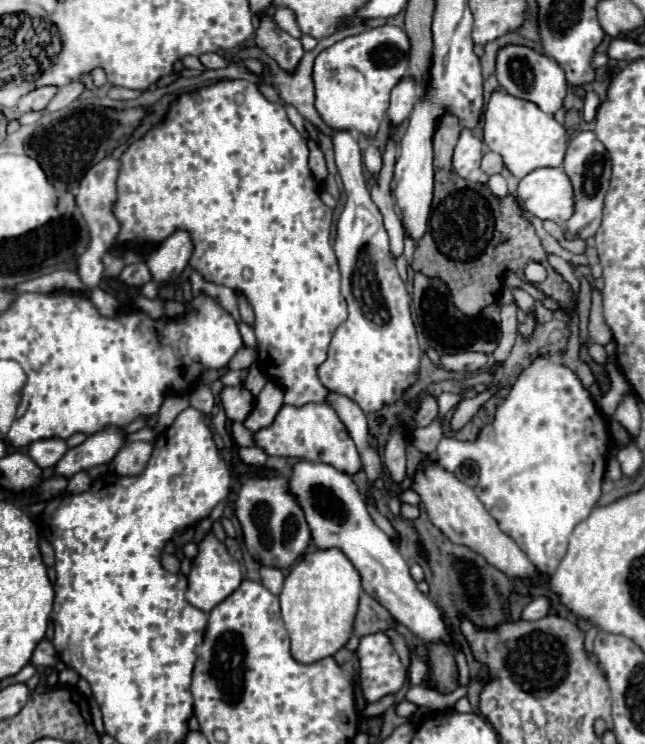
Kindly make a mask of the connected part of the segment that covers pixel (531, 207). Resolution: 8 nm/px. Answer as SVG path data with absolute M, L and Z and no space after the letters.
M536 168L516 188L520 206L540 220L566 222L574 212L572 186L562 168Z

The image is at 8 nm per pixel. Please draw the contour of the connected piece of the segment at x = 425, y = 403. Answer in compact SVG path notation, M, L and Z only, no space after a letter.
M426 394L420 404L418 404L418 410L414 414L414 428L422 428L422 426L428 426L434 418L438 416L438 402L432 394Z

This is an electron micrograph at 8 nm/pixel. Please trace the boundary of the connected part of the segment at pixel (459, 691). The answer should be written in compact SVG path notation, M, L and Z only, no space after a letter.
M417 685L410 687L405 699L418 707L426 707L433 711L443 711L453 707L459 699L467 695L467 691L468 686L459 686L450 694L440 694L433 688L420 690L420 685Z

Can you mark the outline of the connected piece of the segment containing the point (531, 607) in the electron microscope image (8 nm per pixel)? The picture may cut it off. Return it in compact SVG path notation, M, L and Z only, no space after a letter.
M536 598L532 600L524 610L522 610L522 620L540 620L542 616L546 616L550 602L546 598Z

